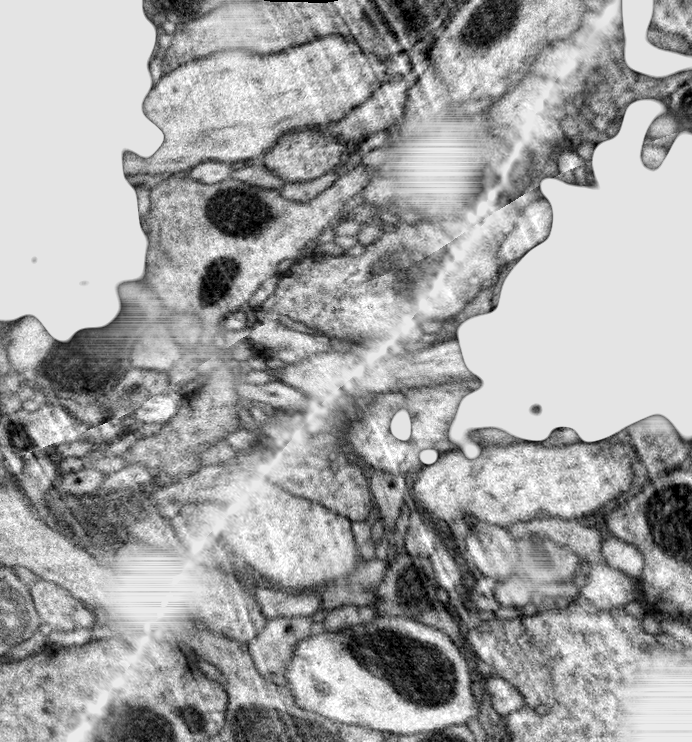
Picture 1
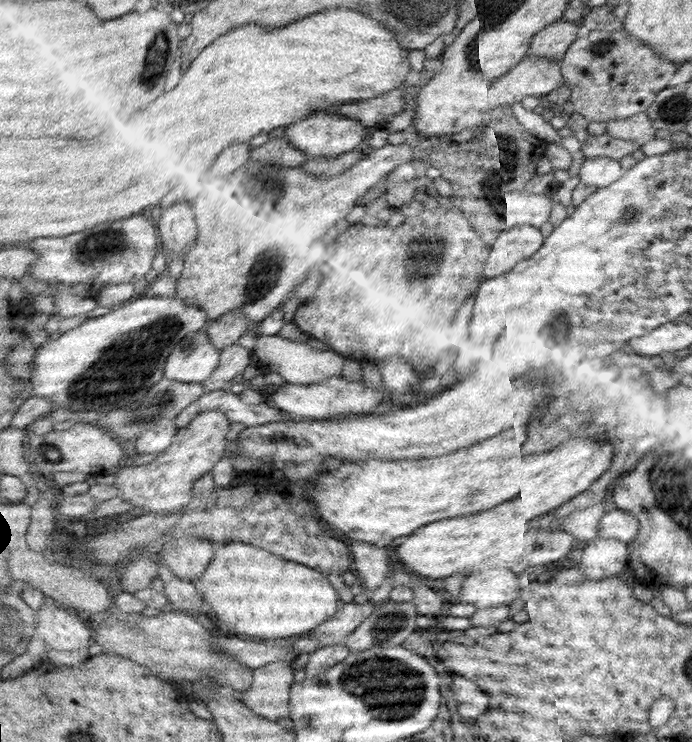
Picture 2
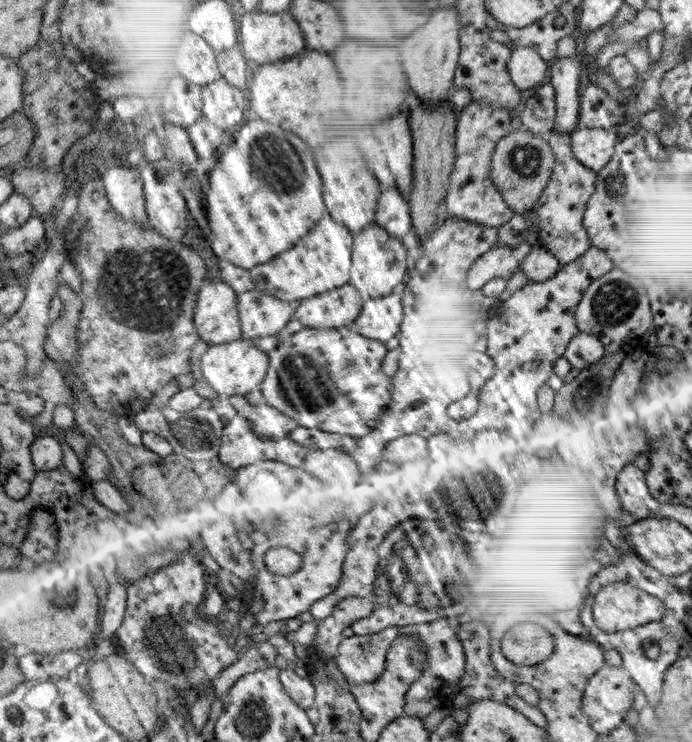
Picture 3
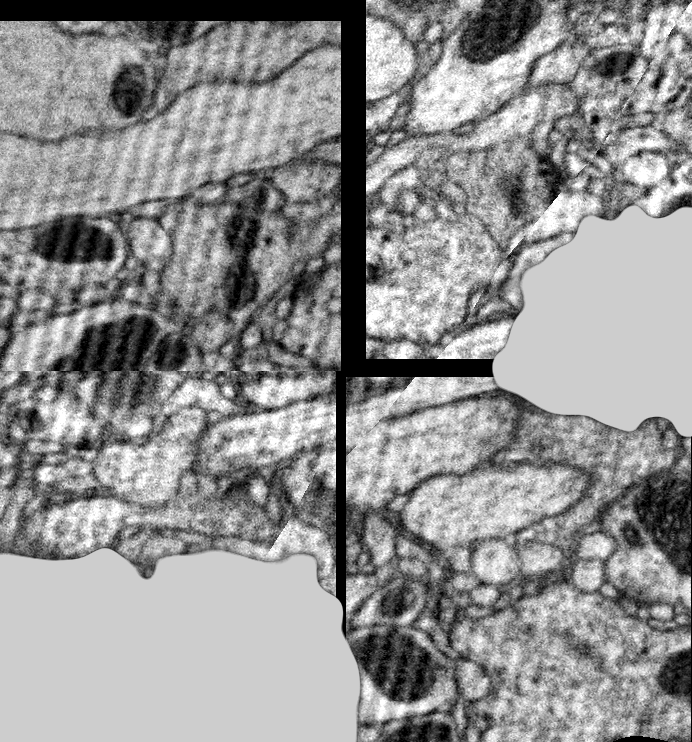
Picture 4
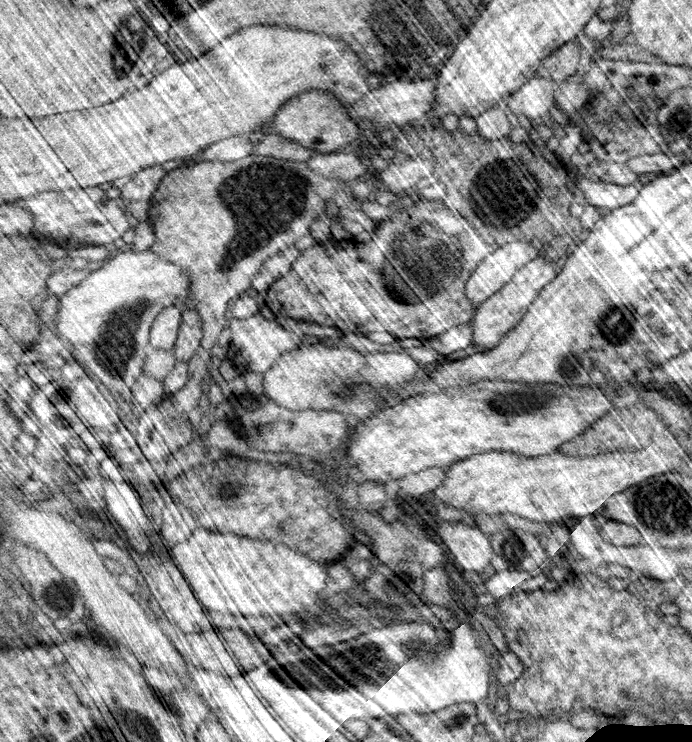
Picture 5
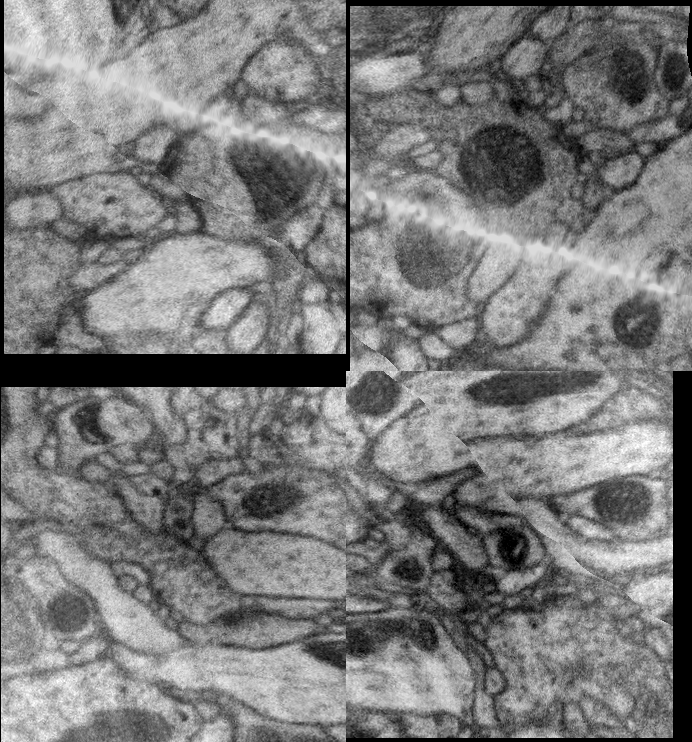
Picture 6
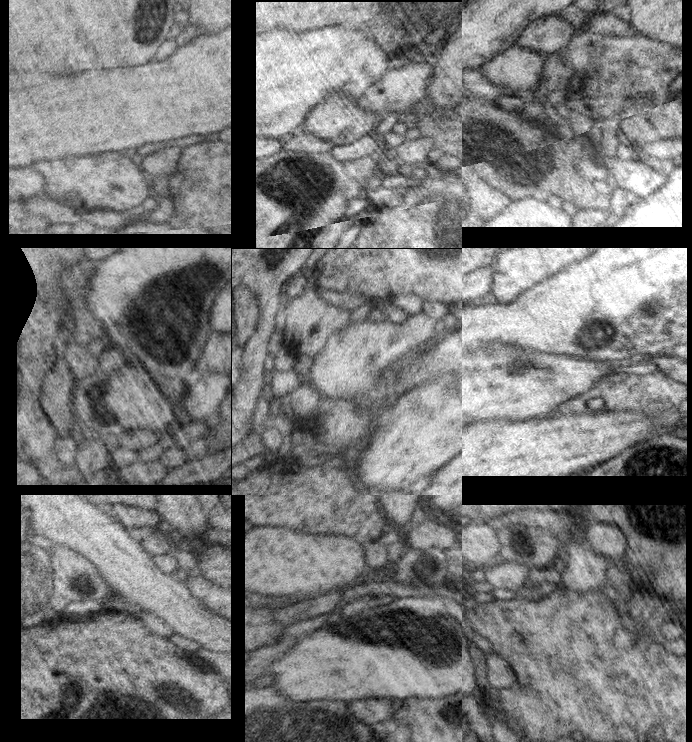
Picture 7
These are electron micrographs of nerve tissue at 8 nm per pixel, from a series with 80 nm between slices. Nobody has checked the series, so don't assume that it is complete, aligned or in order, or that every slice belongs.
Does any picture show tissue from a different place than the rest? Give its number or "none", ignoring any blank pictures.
3

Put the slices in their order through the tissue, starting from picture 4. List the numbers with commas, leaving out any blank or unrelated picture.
4, 2, 1, 7, 5, 6

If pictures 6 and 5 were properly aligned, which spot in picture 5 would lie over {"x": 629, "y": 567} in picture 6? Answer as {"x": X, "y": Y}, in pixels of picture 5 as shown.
{"x": 675, "y": 572}

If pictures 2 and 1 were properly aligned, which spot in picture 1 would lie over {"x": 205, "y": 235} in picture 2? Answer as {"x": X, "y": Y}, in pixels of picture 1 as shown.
{"x": 162, "y": 227}

